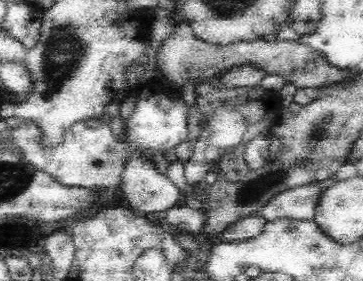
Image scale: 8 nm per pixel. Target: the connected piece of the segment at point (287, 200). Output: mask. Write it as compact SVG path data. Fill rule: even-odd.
M324 185L302 186L278 193L264 205L259 215L268 222L280 217L313 219L318 195Z

